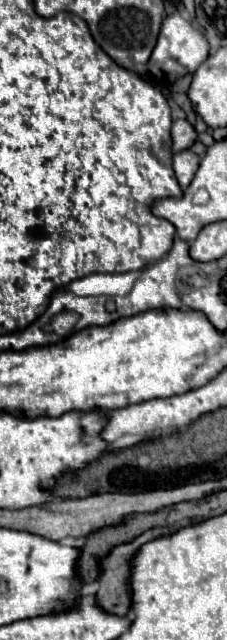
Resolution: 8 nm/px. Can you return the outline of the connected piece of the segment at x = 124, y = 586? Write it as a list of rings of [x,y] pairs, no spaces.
[[[179,526],[171,528],[157,528],[141,534],[133,542],[115,546],[113,552],[101,562],[101,588],[97,592],[97,602],[103,610],[109,610],[111,614],[129,614],[131,612],[131,588],[129,588],[129,578],[131,578],[131,560],[137,554],[137,550],[161,536],[171,536],[179,530]]]

